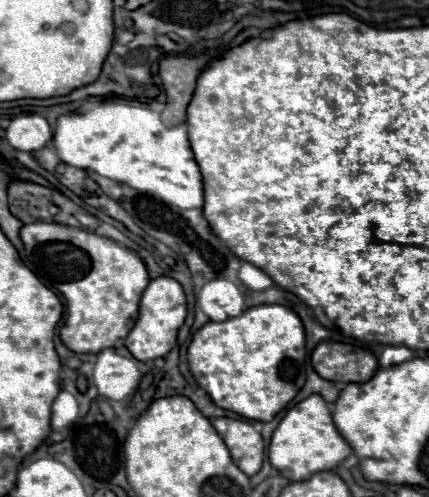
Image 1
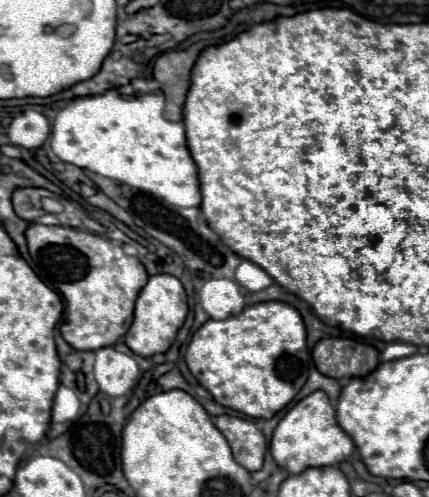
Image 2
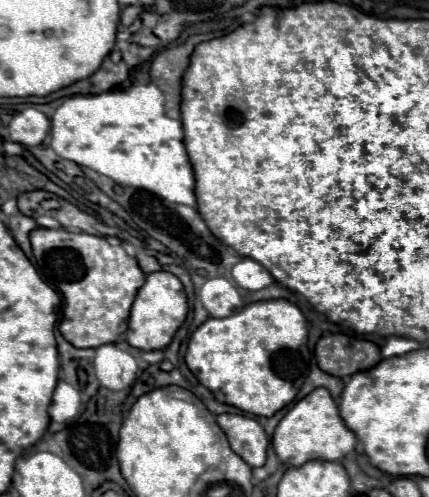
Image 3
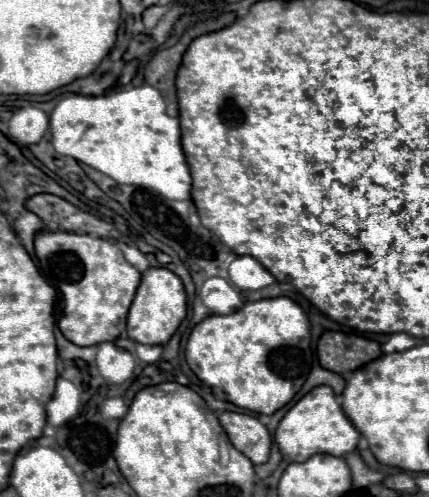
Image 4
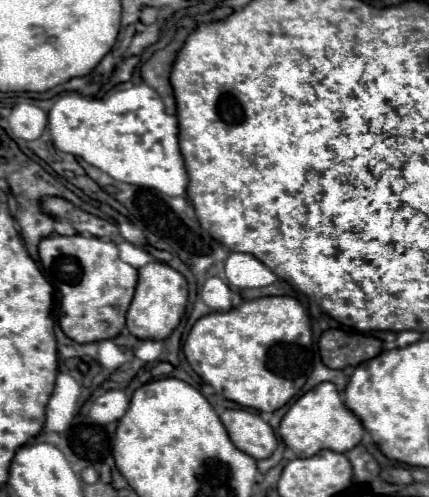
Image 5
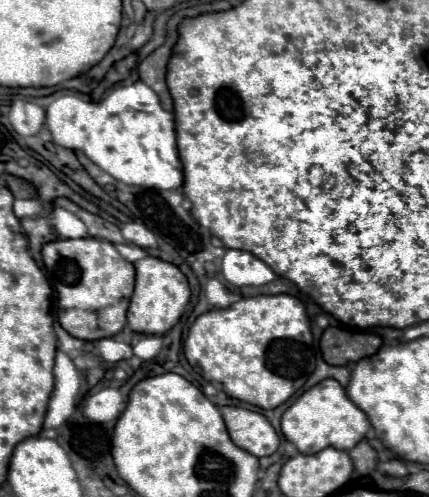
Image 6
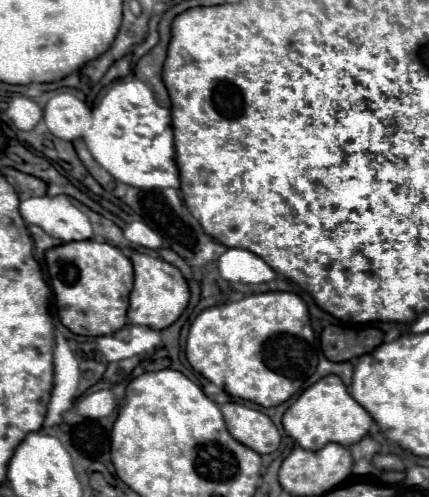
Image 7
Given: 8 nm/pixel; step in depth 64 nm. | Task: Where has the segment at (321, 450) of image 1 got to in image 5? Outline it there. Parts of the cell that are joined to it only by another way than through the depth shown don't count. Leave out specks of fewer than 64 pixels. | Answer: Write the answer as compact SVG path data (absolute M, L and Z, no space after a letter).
M322 382L310 392L306 392L304 396L300 396L284 414L278 428L280 438L286 442L288 448L296 452L298 458L314 456L320 450L332 450L332 452L344 454L360 444L364 432L366 428L362 420L352 410L346 408L340 392L332 382Z

